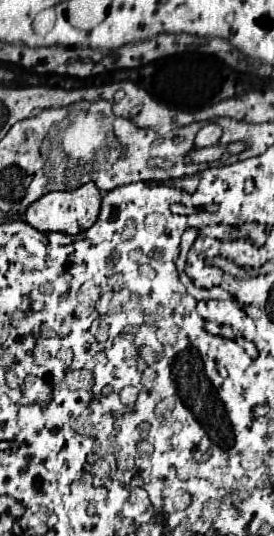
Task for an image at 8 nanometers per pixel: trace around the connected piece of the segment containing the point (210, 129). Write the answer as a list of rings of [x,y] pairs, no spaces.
[[[207,123],[201,127],[201,131],[197,133],[195,137],[195,147],[201,149],[201,147],[211,147],[211,145],[217,145],[219,143],[219,137],[221,137],[221,127],[217,123]]]

